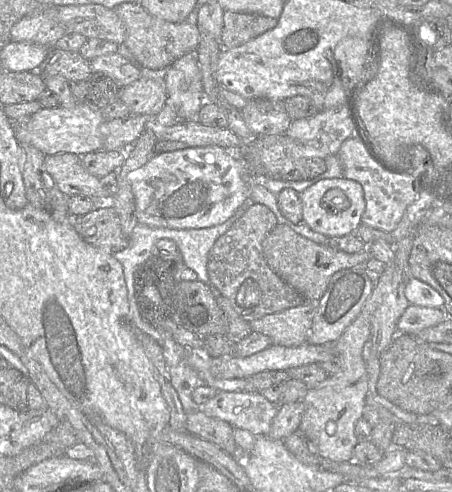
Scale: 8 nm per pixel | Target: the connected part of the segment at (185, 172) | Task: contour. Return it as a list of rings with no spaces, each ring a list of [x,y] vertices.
[[[215,145],[154,154],[145,165],[131,171],[127,181],[135,198],[137,222],[170,229],[222,224],[250,197],[250,185],[260,184],[248,176],[242,161]]]

